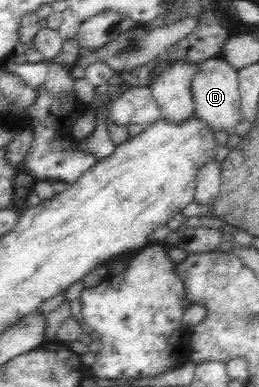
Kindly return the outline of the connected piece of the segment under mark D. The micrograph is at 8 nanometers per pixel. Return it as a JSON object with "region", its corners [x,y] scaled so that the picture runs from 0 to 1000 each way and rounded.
{"region":[[[857,147],[764,160],[764,183],[741,204],[734,233],[749,243],[753,295],[764,305],[803,315],[826,341],[873,341],[884,354],[911,349],[911,323],[938,307],[911,176]]]}

